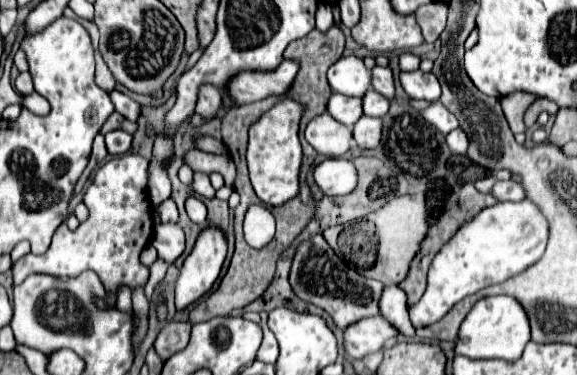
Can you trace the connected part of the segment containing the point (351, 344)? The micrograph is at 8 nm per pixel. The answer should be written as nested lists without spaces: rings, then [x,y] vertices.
[[[381,316],[361,318],[361,322],[353,322],[343,332],[343,348],[351,358],[363,358],[365,354],[383,350],[389,340],[397,338],[397,330]]]

